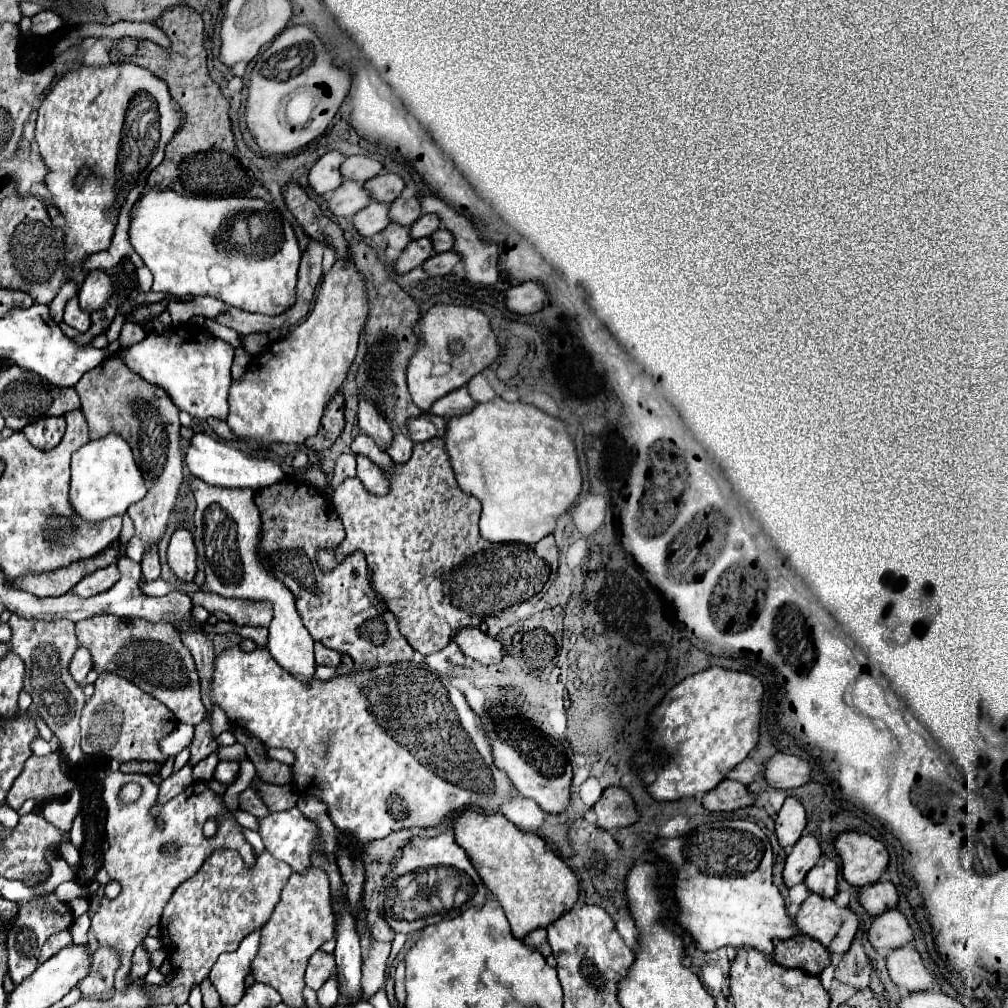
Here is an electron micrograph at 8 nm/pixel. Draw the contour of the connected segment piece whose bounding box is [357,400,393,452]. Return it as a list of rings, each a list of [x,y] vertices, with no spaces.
[[[361,400],[359,402],[359,428],[363,430],[363,434],[371,436],[375,440],[375,444],[379,446],[379,450],[387,452],[391,442],[393,442],[393,432],[391,432],[391,426],[383,420],[383,416],[377,412],[377,408],[367,402],[367,400]]]

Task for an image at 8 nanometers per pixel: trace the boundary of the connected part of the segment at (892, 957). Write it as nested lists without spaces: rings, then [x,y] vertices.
[[[909,944],[893,950],[887,956],[887,968],[891,980],[907,992],[925,992],[935,986],[935,976],[925,966],[921,954]]]

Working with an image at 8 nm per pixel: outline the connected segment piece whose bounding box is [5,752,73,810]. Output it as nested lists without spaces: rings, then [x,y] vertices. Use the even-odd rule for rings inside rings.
[[[53,752],[47,756],[31,756],[25,762],[25,768],[13,782],[5,802],[13,810],[19,810],[27,798],[33,798],[41,804],[63,798],[71,790],[73,782],[63,776],[63,772],[59,770],[59,758]]]

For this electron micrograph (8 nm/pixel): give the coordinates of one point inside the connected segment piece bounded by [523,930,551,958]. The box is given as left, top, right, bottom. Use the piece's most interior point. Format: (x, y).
(538, 939)

